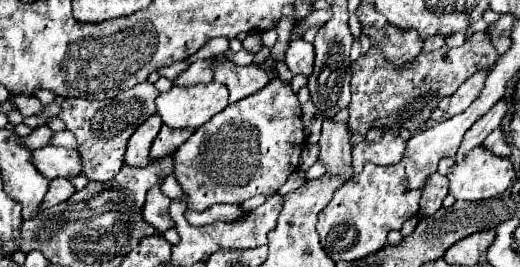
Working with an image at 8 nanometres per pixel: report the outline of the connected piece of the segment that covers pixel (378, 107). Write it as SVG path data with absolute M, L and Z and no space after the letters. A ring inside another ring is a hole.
M475 32L471 34L463 46L459 48L449 48L443 46L439 50L433 50L429 54L421 52L419 58L415 60L415 66L407 66L407 70L403 68L395 68L391 66L391 62L383 62L383 54L379 54L379 50L371 48L365 56L361 56L357 62L351 64L351 106L349 106L349 130L353 134L365 134L369 128L385 128L385 130L399 130L399 128L407 128L411 132L417 132L431 116L431 110L437 108L439 100L445 96L451 96L467 78L471 78L475 72L491 68L497 62L499 52L495 50L495 46L491 44L491 40L483 34L483 32Z

